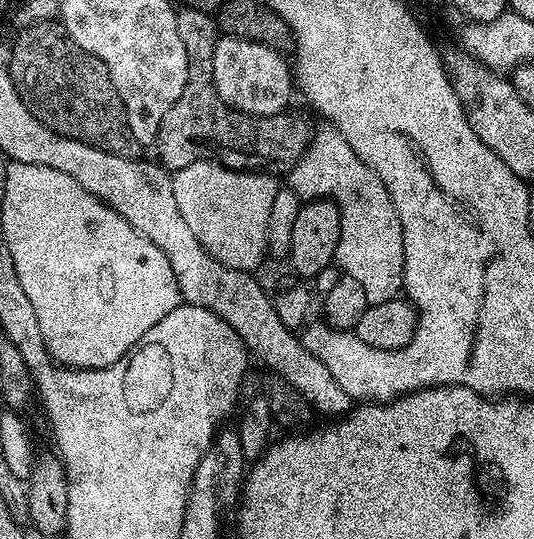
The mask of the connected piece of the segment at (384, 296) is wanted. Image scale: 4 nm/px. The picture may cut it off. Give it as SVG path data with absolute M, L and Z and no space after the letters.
M322 126L318 133L309 137L306 145L306 152L299 157L298 161L289 169L290 181L288 187L294 192L299 201L309 202L311 200L330 200L338 207L340 214L340 242L336 246L336 254L334 255L337 267L342 267L341 271L345 275L356 278L356 282L360 282L360 286L364 286L364 294L366 295L367 305L379 304L380 302L388 302L395 299L403 291L402 275L404 274L404 234L400 226L400 218L396 214L396 206L392 202L392 198L388 194L388 190L384 190L384 182L380 182L380 178L376 178L374 171L368 166L364 166L364 162L360 162L360 158L356 158L356 150L352 150L352 146L348 146L348 142L344 142L344 134L340 134L340 130L329 126Z

